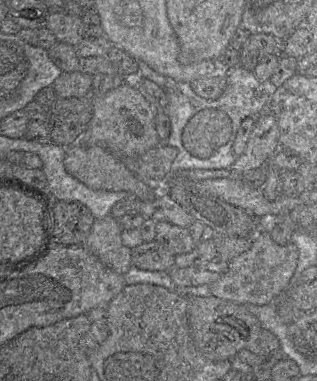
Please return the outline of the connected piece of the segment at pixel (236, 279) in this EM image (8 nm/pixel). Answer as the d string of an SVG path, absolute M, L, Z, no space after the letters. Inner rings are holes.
M258 230L248 250L228 263L227 271L209 285L212 296L238 304L270 305L291 285L298 262L298 249L291 242L279 245L266 230Z

